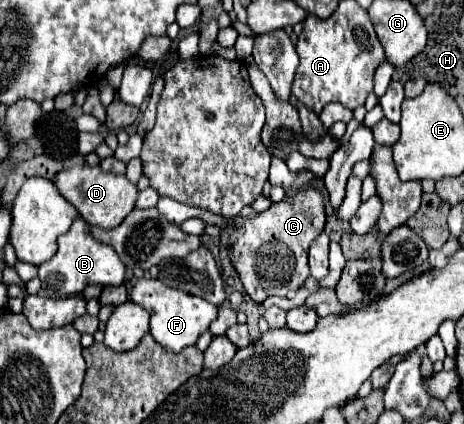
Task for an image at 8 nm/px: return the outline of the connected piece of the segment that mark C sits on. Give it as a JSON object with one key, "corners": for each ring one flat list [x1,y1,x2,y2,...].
{"corners":[[316,189,288,193,284,201,272,203,268,211,254,217,242,217,228,237,230,261,254,303,264,303,268,297,286,297,290,289,298,289,310,277,308,247,324,231,324,197]]}

